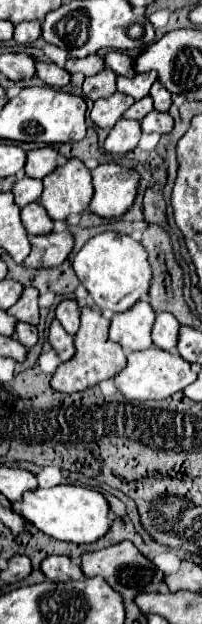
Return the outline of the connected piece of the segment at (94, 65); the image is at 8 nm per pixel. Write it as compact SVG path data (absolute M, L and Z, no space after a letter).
M97 54L87 56L87 58L81 58L81 60L73 60L73 58L71 58L71 60L67 60L67 64L65 64L65 70L67 70L69 74L81 72L81 74L85 74L85 76L99 74L103 68L105 68L105 62L103 62L103 58L99 58Z

